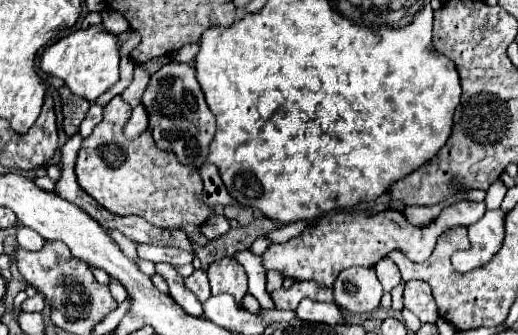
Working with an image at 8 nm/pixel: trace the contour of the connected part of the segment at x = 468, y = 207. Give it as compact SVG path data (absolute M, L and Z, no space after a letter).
M458 202L446 206L434 222L422 228L412 226L398 210L384 210L384 212L376 212L374 216L366 210L334 212L306 226L300 236L290 238L284 244L272 244L262 254L262 264L266 272L278 270L284 278L314 280L320 286L332 286L336 282L336 276L342 272L342 268L350 268L350 266L372 268L376 266L378 260L382 260L392 250L402 250L412 262L424 262L432 254L434 244L444 230L456 224L470 226L472 222L480 220L484 212L486 212L484 202Z

